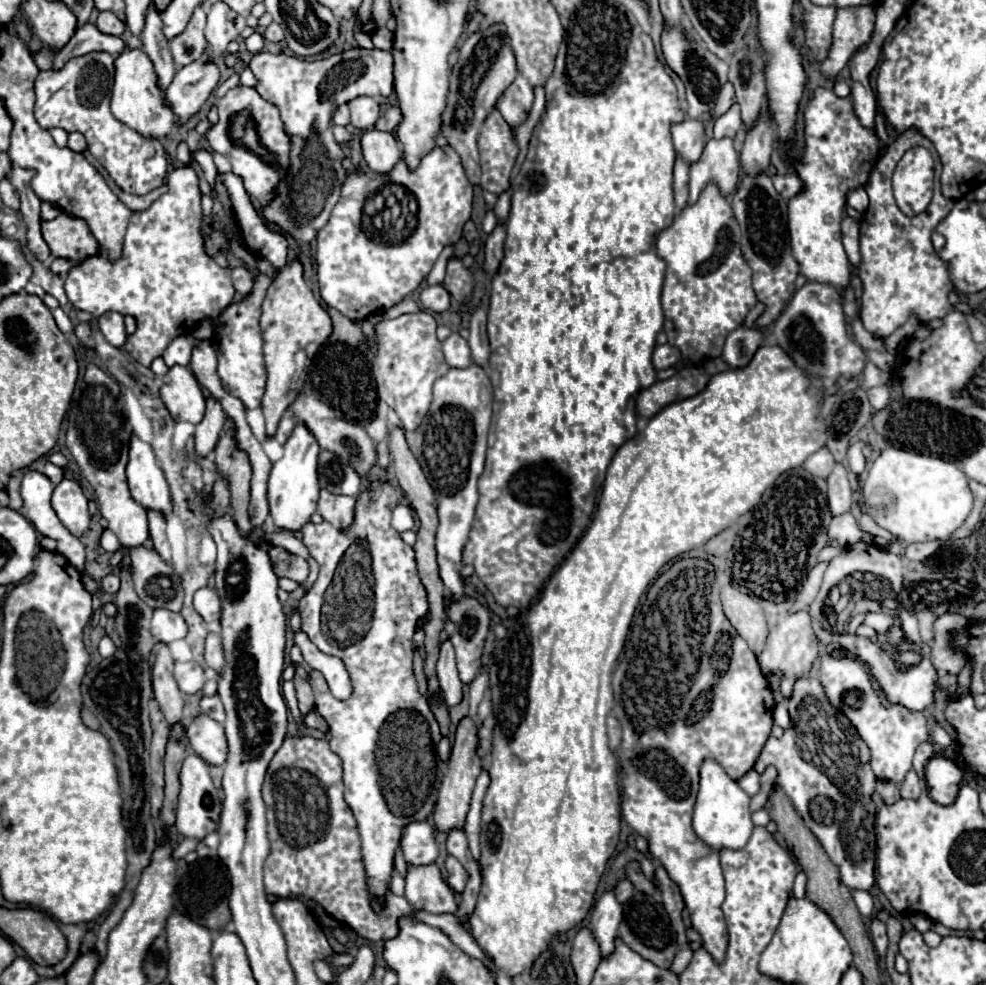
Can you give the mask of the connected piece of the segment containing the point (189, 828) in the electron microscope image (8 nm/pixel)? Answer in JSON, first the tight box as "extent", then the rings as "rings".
{"extent":[175,756,221,840],"rings":[[[187,756],[181,772],[181,792],[179,792],[179,806],[177,806],[177,822],[175,828],[179,834],[183,834],[185,838],[195,838],[195,840],[203,840],[209,832],[213,832],[219,824],[219,814],[221,814],[221,800],[217,796],[217,790],[211,782],[209,776],[209,768],[207,764],[199,758],[199,756]]]}

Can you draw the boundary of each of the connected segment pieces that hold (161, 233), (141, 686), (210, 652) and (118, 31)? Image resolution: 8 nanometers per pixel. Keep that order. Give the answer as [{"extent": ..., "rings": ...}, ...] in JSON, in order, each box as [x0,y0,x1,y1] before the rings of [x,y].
[{"extent":[65,166,235,366],"rings":[[[191,166],[175,168],[167,176],[167,186],[169,192],[155,200],[147,210],[133,212],[125,234],[121,260],[109,262],[105,254],[91,256],[85,262],[73,266],[65,282],[65,292],[77,310],[91,312],[95,318],[105,312],[119,312],[131,314],[137,320],[137,330],[127,338],[125,350],[143,366],[151,366],[151,362],[163,354],[173,338],[193,332],[201,320],[217,320],[217,316],[229,304],[233,304],[235,296],[231,268],[221,268],[205,252],[205,240],[201,234],[201,190],[195,170]]]},{"extent":[81,568,157,956],"rings":[[[121,568],[121,588],[115,594],[115,630],[121,638],[121,648],[107,660],[103,660],[95,670],[89,670],[81,684],[83,706],[97,716],[101,722],[101,732],[109,738],[111,748],[117,758],[119,782],[121,782],[121,798],[123,798],[123,824],[127,830],[127,882],[119,894],[117,904],[113,906],[107,920],[101,924],[97,932],[95,950],[99,956],[105,956],[105,946],[109,932],[119,924],[123,912],[133,902],[133,892],[141,880],[143,870],[153,860],[153,850],[157,848],[157,832],[151,816],[149,804],[149,788],[151,788],[151,766],[149,766],[149,738],[151,738],[151,718],[149,718],[149,700],[153,698],[151,686],[151,664],[149,658],[153,654],[155,642],[149,630],[149,620],[153,610],[135,594],[129,570]]]},{"extent":[205,632,225,672],"rings":[[[209,632],[207,642],[205,642],[205,662],[215,668],[217,672],[223,668],[225,658],[223,658],[223,646],[221,646],[221,638],[215,632]]]},{"extent":[97,12,125,36],"rings":[[[99,12],[97,18],[97,28],[105,34],[121,36],[125,32],[125,22],[115,14],[115,12]]]}]

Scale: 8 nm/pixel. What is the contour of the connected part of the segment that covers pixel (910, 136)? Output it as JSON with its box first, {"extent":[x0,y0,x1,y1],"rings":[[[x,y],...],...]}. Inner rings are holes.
{"extent":[859,130,953,338],"rings":[[[909,130],[887,148],[887,154],[875,164],[869,182],[865,186],[869,194],[869,208],[861,218],[861,264],[859,264],[859,278],[863,280],[863,302],[861,302],[861,320],[863,326],[877,338],[887,338],[893,334],[901,324],[907,322],[909,314],[915,312],[921,322],[943,318],[953,310],[947,296],[953,290],[953,284],[947,274],[947,264],[935,256],[931,234],[935,226],[945,218],[951,208],[953,200],[945,198],[939,190],[939,174],[941,162],[933,148],[933,144],[923,138],[919,132]],[[923,146],[931,152],[935,160],[935,192],[929,208],[915,218],[907,218],[893,200],[891,190],[891,176],[901,160],[901,156],[913,148]]]}

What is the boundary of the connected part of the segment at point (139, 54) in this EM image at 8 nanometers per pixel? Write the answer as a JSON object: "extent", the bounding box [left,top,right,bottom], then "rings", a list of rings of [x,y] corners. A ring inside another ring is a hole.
{"extent":[111,50,175,140],"rings":[[[129,50],[117,56],[115,60],[115,86],[111,96],[111,112],[117,120],[121,120],[125,126],[133,128],[145,138],[165,140],[171,134],[171,128],[175,124],[173,110],[169,104],[165,104],[165,92],[157,84],[157,74],[153,68],[153,62],[143,50]]]}

